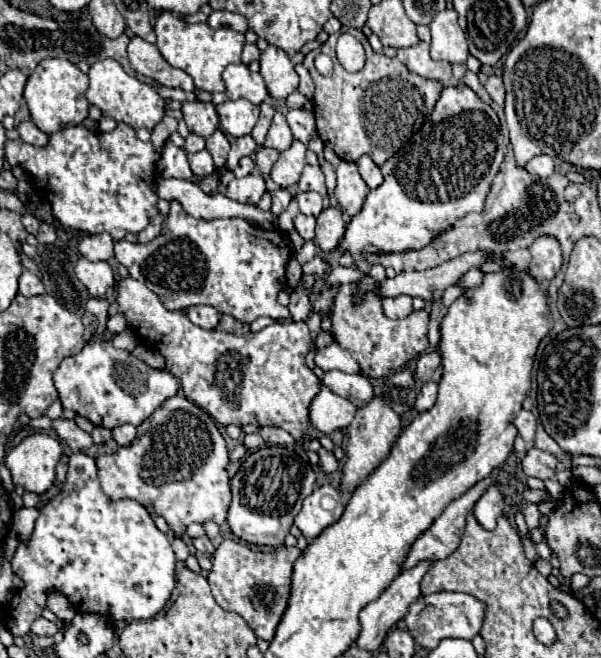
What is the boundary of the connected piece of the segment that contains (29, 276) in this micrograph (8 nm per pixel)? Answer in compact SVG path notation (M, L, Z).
M23 271L23 275L19 277L19 293L25 295L25 297L43 295L45 287L43 287L43 283L37 275L33 275L31 271Z

